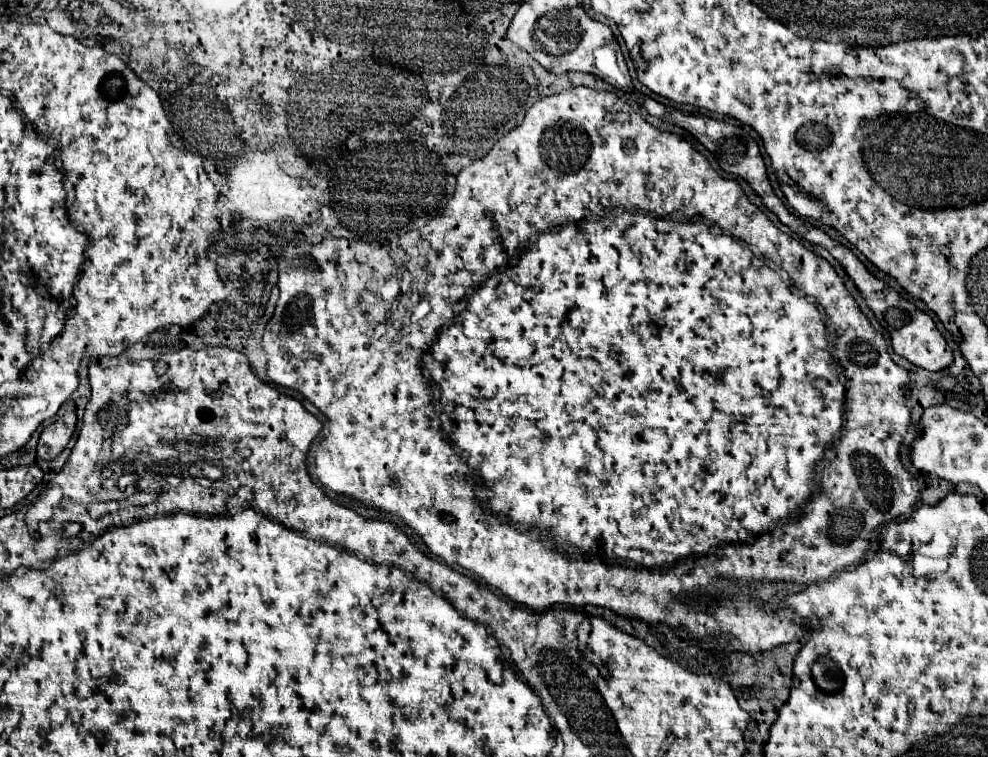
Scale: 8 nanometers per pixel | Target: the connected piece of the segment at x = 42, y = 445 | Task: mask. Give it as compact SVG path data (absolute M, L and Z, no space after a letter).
M65 412L61 418L51 422L49 426L43 428L37 444L37 456L43 460L53 460L69 442L69 438L75 432L75 414Z

